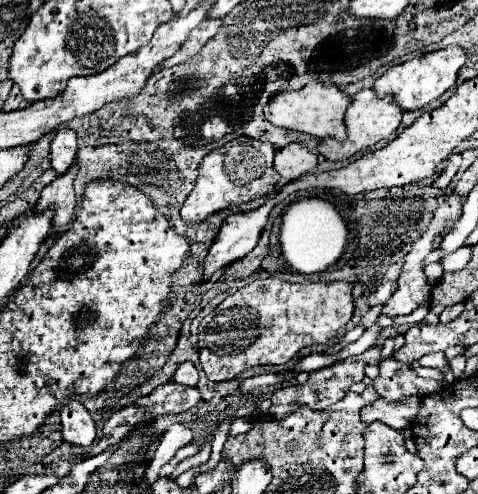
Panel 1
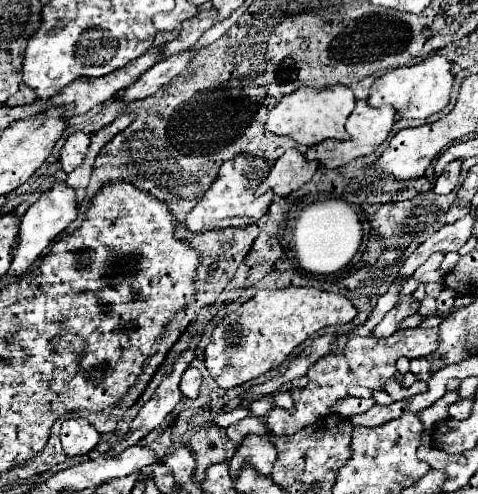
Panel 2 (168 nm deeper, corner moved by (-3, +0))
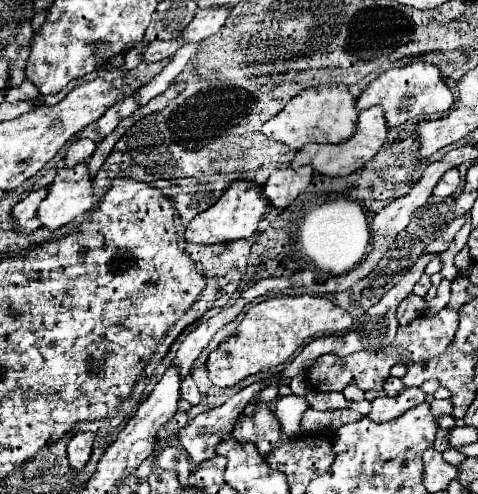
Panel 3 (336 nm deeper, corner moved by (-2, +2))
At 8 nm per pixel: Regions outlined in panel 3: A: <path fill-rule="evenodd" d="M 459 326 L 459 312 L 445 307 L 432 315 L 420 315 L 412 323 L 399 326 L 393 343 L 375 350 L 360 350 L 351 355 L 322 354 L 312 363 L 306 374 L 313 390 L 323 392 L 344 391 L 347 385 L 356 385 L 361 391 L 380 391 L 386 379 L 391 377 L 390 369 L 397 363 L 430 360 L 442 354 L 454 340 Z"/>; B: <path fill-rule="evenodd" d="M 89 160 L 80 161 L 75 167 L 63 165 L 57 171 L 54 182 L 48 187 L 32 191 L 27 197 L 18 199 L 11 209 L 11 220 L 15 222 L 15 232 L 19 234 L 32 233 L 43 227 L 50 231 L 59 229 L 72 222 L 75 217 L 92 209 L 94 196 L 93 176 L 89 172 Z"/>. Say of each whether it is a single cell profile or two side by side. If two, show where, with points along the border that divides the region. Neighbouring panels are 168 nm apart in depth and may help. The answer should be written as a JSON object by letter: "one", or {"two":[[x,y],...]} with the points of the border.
{"A":"one","B":{"two":[[47,187],[46,195],[40,202],[36,212],[38,221],[42,226]]}}

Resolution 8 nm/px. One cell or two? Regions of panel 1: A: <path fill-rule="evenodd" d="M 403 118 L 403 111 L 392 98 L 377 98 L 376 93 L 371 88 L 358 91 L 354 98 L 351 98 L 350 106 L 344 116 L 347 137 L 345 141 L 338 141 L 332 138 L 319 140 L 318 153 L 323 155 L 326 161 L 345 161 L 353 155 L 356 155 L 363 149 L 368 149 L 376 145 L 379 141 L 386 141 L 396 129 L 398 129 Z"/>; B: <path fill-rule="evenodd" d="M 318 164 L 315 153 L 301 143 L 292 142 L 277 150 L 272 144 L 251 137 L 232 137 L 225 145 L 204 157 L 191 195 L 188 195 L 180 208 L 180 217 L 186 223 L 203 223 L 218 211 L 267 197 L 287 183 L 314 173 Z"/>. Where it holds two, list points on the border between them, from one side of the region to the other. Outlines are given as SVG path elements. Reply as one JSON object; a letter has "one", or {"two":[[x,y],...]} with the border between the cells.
{"A":"one","B":{"two":[[276,149],[272,159],[272,166],[279,175],[276,183],[278,188]]}}

